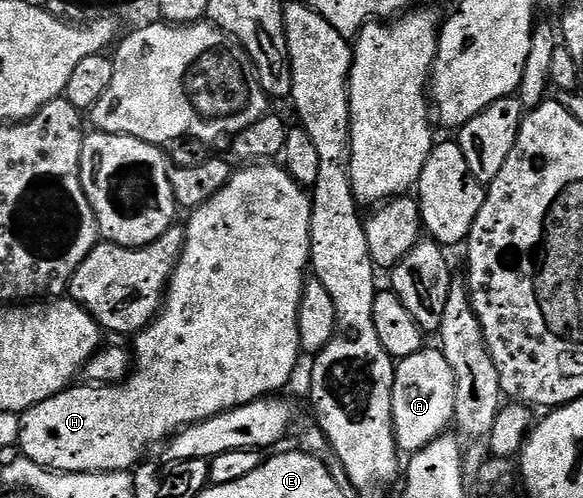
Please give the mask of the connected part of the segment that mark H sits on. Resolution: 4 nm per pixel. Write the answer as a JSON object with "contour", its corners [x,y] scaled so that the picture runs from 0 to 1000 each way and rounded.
{"contour":[[[432,329],[405,339],[398,347],[393,369],[365,394],[365,402],[352,402],[336,422],[326,424],[322,446],[317,446],[321,480],[314,492],[314,512],[297,546],[293,566],[280,612],[266,641],[247,663],[230,673],[228,741],[218,761],[199,775],[153,775],[123,771],[98,795],[84,803],[70,803],[70,811],[51,815],[38,825],[34,837],[34,871],[31,898],[38,914],[79,944],[115,950],[201,950],[230,946],[247,926],[257,896],[285,890],[300,878],[309,863],[340,847],[358,843],[401,815],[419,815],[437,807],[443,799],[470,793],[506,751],[506,733],[516,721],[513,701],[513,620],[520,600],[520,576],[530,558],[533,530],[533,392],[491,337],[479,329]]]}

